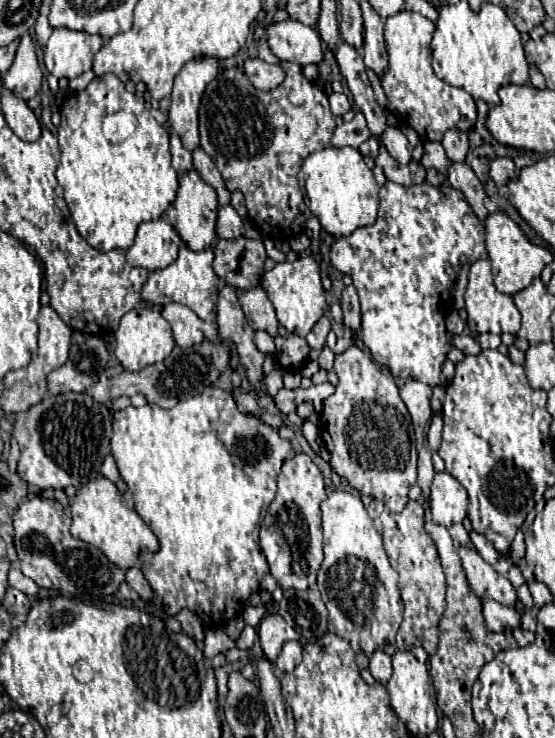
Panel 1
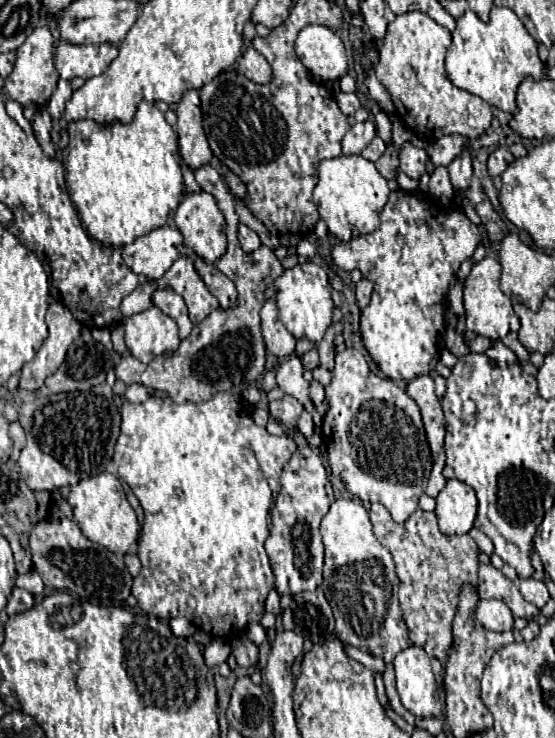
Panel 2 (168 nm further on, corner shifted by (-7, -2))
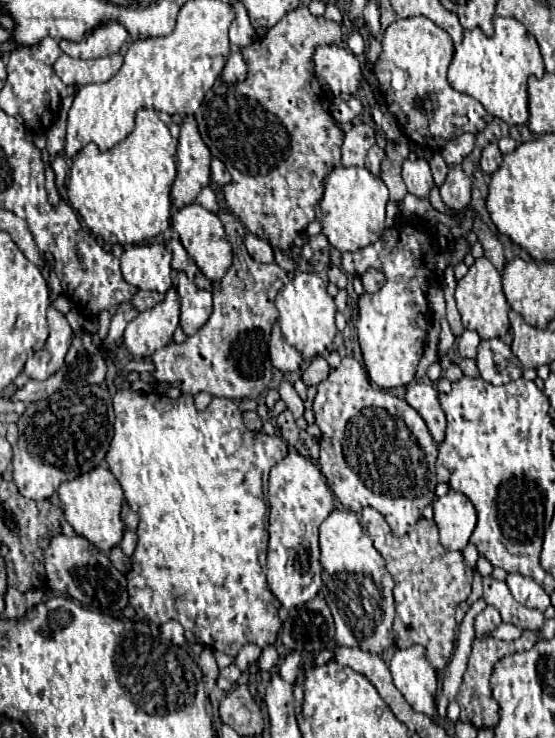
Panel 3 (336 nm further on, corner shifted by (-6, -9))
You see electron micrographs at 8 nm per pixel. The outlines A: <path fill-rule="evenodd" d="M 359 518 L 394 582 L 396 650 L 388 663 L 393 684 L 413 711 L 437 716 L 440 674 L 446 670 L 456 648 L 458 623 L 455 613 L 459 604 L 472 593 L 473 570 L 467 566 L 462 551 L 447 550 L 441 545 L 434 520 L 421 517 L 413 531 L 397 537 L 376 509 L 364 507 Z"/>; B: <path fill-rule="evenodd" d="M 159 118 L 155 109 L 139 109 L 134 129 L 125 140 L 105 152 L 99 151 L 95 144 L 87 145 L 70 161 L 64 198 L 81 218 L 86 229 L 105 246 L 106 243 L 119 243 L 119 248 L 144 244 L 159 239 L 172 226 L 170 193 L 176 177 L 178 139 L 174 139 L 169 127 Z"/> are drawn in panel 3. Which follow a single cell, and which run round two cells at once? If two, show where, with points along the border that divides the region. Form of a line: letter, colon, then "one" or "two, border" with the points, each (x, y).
A: two, border (396, 648), (405, 648), (411, 644), (418, 643), (425, 651), (428, 662), (440, 673)
B: one

